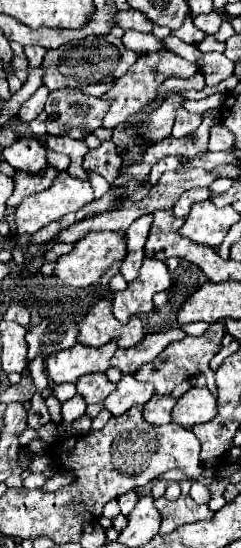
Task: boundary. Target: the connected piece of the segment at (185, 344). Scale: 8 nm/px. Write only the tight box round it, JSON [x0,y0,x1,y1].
[133,322,225,394]

